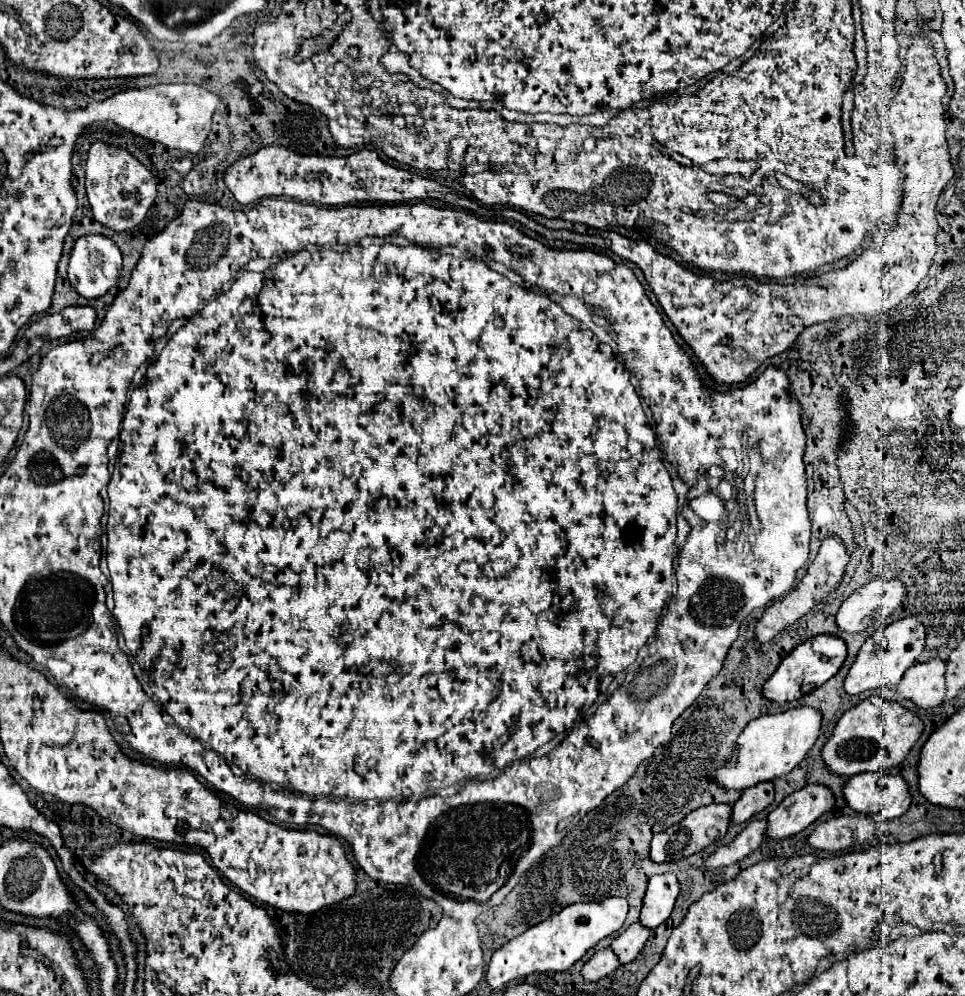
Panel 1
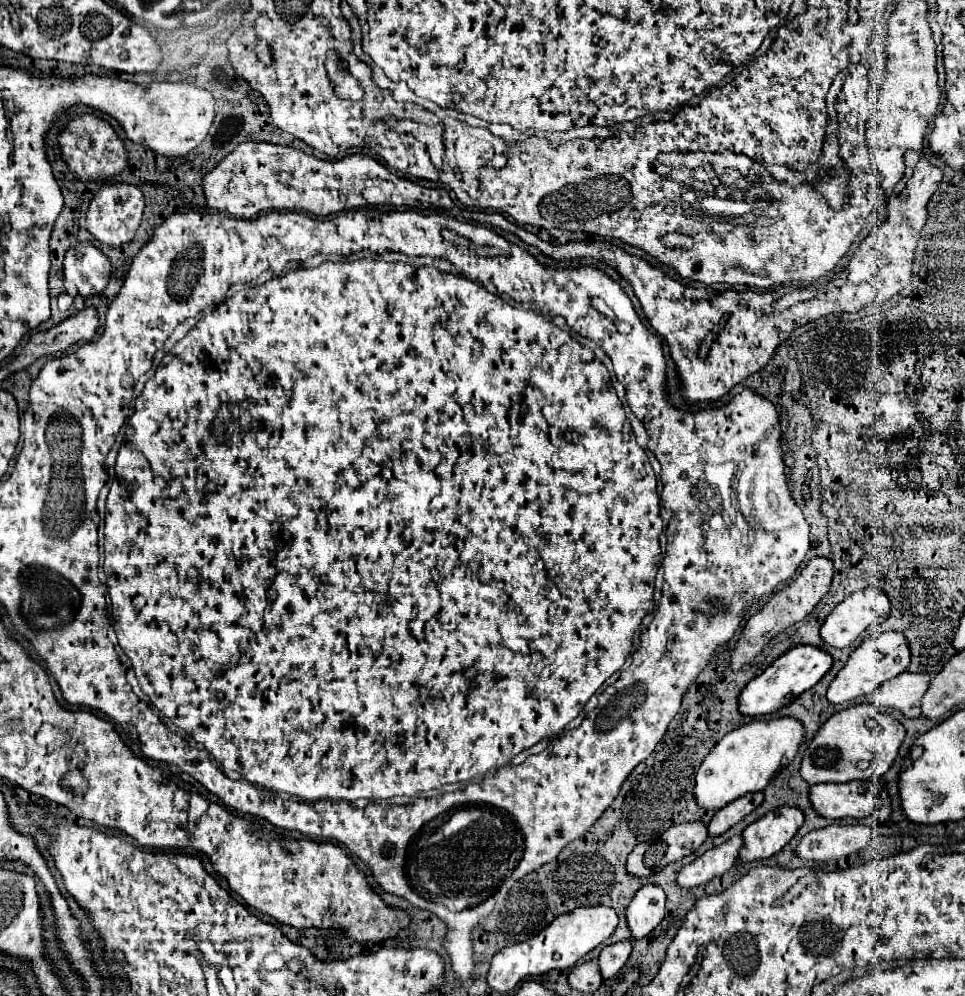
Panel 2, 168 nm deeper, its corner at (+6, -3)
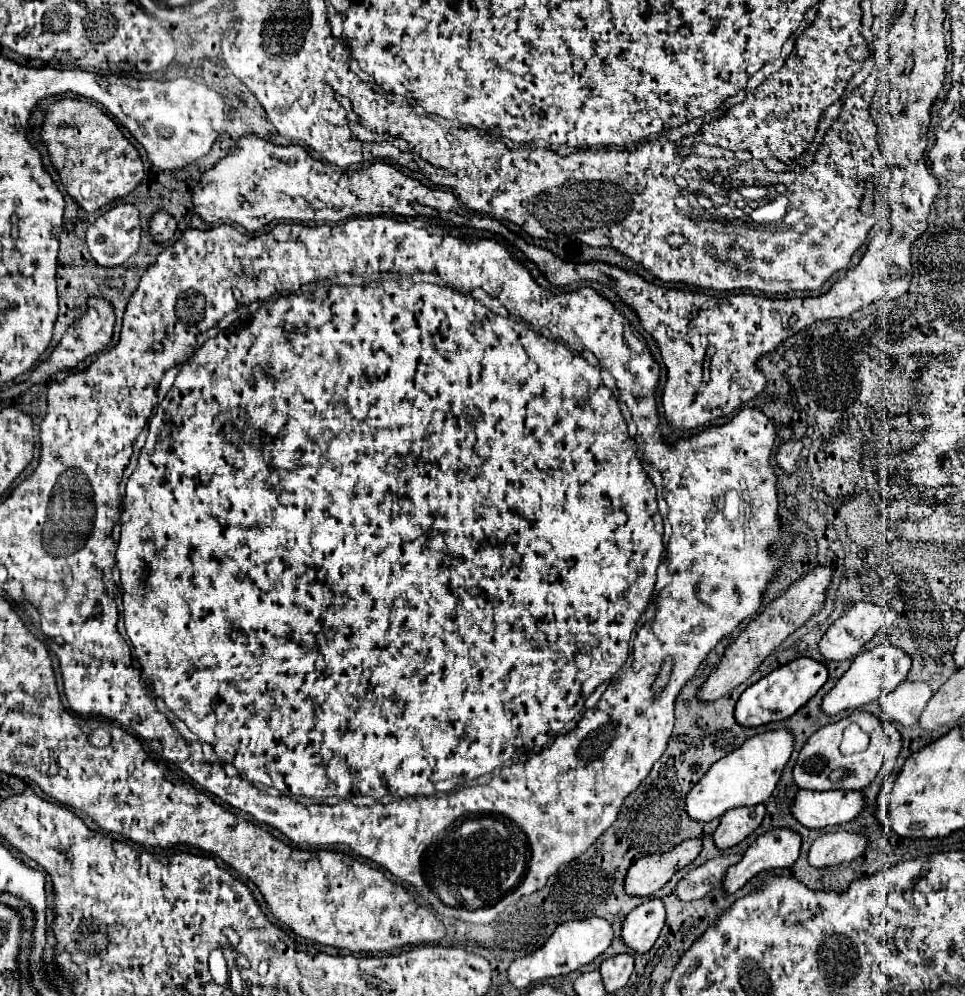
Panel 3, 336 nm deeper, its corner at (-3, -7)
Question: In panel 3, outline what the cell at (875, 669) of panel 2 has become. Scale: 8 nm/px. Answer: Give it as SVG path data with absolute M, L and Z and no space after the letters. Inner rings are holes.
M880 645L880 647L874 647L870 651L864 651L852 661L850 669L840 677L840 681L826 693L820 709L826 715L836 715L836 713L848 711L848 709L854 711L870 701L880 699L884 693L894 691L906 679L908 671L910 671L910 659L898 647Z

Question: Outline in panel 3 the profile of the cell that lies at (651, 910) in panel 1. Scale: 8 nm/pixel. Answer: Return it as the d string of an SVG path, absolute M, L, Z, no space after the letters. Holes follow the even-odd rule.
M658 897L648 899L646 903L628 913L620 937L636 953L646 953L656 943L664 927L664 919L666 919L664 903Z

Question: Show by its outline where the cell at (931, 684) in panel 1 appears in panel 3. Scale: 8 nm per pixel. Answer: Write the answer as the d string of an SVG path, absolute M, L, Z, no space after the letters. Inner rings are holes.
M904 681L900 687L880 699L882 713L888 715L892 721L910 727L916 725L920 713L924 711L928 699L932 697L932 689L920 681Z

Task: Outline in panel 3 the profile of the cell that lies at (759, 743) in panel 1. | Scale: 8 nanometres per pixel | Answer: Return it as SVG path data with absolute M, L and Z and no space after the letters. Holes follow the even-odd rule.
M784 729L766 731L748 739L732 755L726 755L716 761L708 769L708 773L692 787L692 791L686 795L686 813L690 815L690 819L706 823L716 817L722 817L732 807L766 803L780 779L784 765L792 755L792 749L792 735L788 735L788 731Z

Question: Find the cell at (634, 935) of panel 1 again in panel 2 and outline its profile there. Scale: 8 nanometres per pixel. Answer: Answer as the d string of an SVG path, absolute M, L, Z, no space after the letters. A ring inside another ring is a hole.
M631 939L603 947L601 953L599 953L599 967L601 967L603 979L613 977L613 975L627 963L631 951L633 951Z

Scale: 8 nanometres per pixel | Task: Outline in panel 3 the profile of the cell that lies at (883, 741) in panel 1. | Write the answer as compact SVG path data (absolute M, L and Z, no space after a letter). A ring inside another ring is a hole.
M856 711L856 713L852 713L850 717L846 717L846 719L838 721L838 723L832 723L832 725L826 725L826 727L818 729L806 741L806 745L802 747L802 751L798 755L798 761L794 765L792 777L794 777L794 783L800 789L812 789L812 791L830 791L830 789L844 789L846 791L846 789L854 789L854 791L860 791L866 785L870 785L870 781L878 775L886 753L888 753L888 761L892 761L892 763L896 761L896 757L900 753L900 747L902 747L900 735L898 735L898 739L894 739L894 749L892 749L890 743L884 739L884 731L882 731L880 719L870 715L870 713ZM850 723L858 723L862 727L862 731L870 735L870 745L862 753L842 755L838 747L840 747L840 741L842 741L842 731Z

